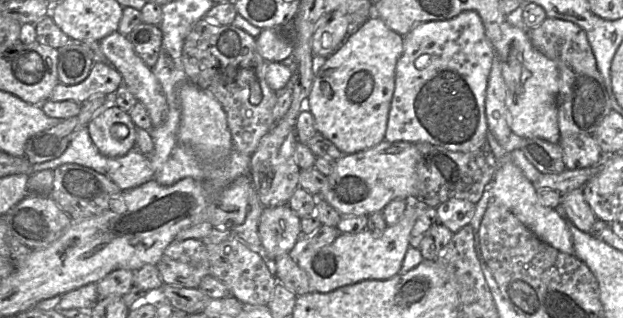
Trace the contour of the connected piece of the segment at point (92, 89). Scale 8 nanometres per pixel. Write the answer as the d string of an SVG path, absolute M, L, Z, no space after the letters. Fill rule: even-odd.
M94 62L87 78L74 85L59 82L53 89L49 100L72 100L79 104L95 95L113 96L124 84L123 77L108 62Z

